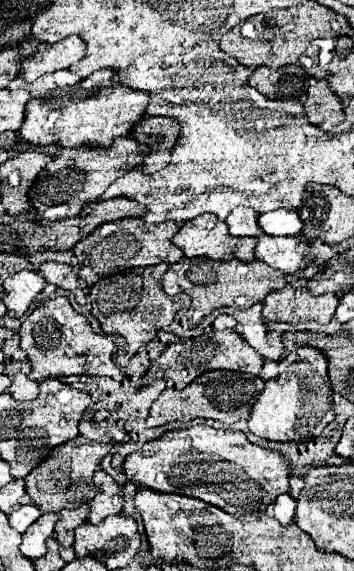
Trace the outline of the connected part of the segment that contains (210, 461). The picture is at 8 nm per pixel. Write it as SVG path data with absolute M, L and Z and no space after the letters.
M196 424L196 426L182 428L182 430L166 432L162 438L146 442L138 452L126 456L122 470L130 482L142 488L150 488L154 492L164 492L164 494L192 496L232 516L242 518L248 514L254 514L254 516L264 514L266 506L272 504L280 494L290 494L288 478L290 478L292 464L278 452L250 444L246 436L238 430L214 430L210 426Z

